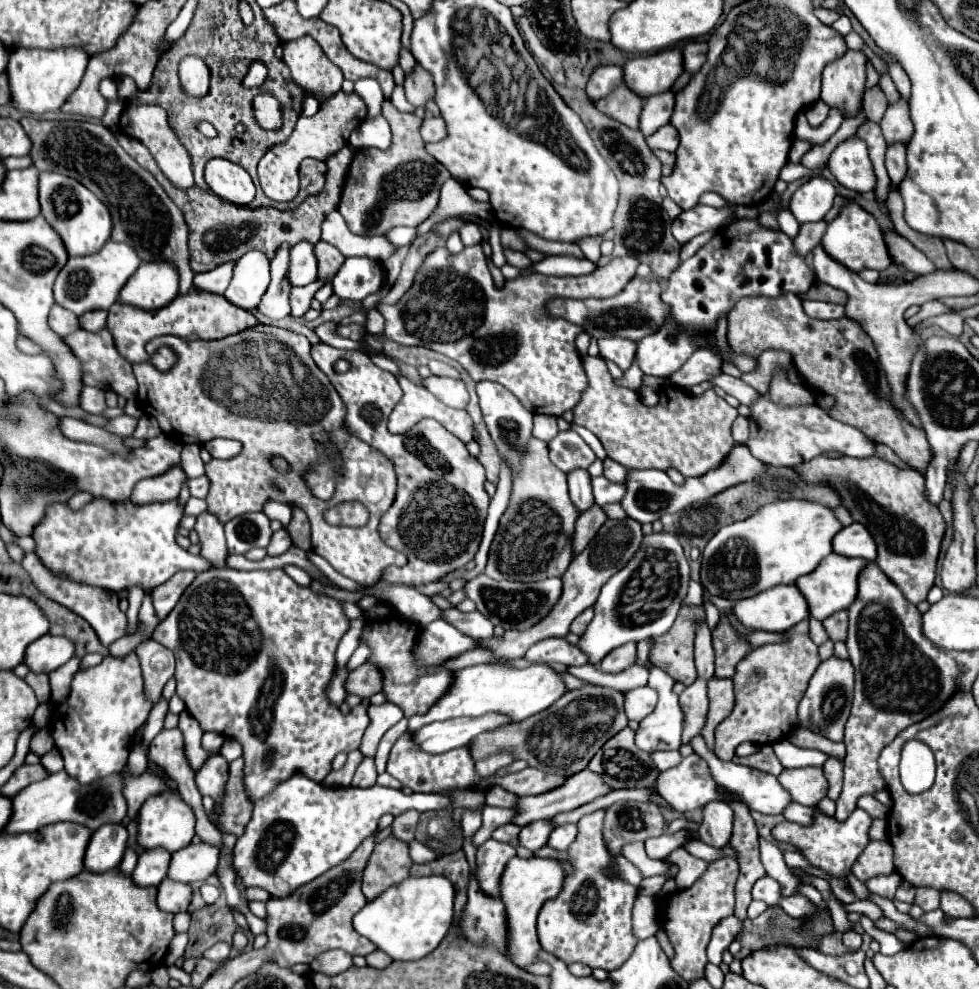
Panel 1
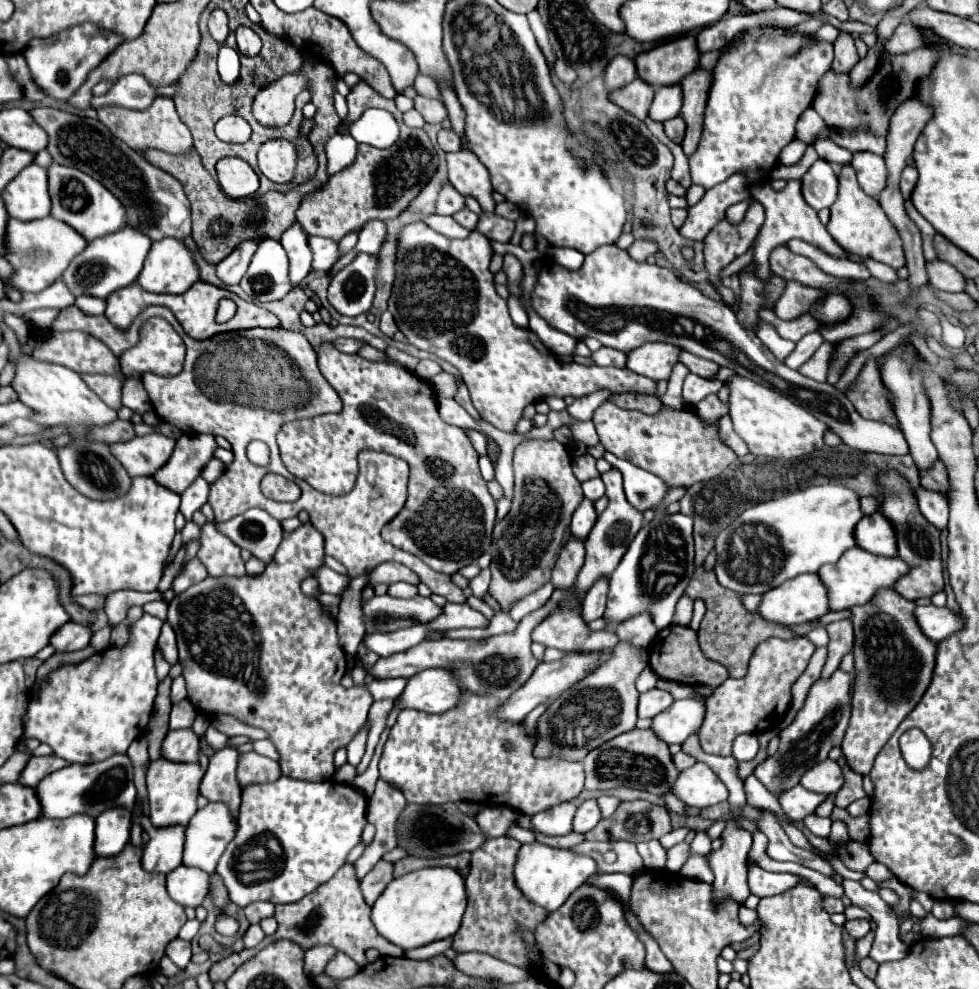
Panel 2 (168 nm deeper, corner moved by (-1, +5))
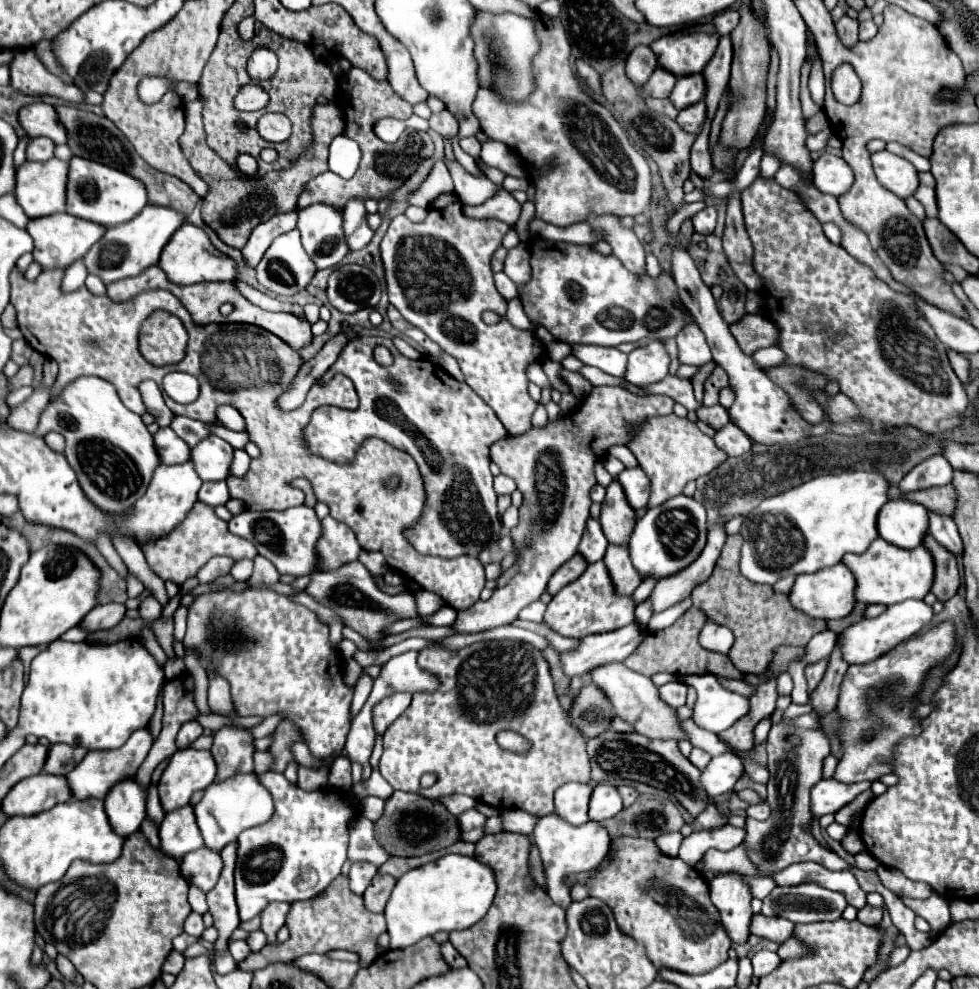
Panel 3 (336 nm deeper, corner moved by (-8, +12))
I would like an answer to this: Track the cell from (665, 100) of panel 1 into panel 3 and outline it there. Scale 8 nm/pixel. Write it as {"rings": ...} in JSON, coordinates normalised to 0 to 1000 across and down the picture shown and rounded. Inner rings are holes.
{"rings":[[[705,75],[701,79],[691,81],[691,87],[684,95],[684,103],[688,105],[688,109],[699,111],[701,107],[715,103],[719,93],[721,93],[721,87],[717,83],[717,75]]]}

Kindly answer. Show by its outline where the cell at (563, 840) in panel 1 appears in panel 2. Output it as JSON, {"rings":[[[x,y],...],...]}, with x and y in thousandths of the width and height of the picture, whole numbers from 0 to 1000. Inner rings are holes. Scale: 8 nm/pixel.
{"rings":[[[598,808],[585,828],[585,840],[587,842],[600,842],[614,830],[614,818],[608,808]]]}

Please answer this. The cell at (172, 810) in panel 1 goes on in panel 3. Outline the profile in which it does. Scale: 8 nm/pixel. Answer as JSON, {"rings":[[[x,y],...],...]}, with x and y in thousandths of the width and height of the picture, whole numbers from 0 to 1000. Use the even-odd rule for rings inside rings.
{"rings":[[[180,758],[161,791],[161,803],[168,821],[192,815],[196,803],[215,795],[219,785],[221,772],[215,758]]]}

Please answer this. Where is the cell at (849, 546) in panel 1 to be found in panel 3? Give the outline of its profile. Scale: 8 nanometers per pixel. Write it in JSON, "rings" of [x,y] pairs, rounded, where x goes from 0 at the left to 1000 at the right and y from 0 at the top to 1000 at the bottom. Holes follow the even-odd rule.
{"rings":[[[909,506],[897,520],[897,540],[917,552],[936,554],[948,536],[948,516],[936,508]]]}

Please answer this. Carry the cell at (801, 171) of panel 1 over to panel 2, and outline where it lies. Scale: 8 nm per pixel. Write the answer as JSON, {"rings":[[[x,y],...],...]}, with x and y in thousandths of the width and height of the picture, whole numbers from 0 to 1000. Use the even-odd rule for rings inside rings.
{"rings":[[[826,108],[814,123],[814,139],[820,141],[820,143],[828,143],[839,130],[843,129],[846,128],[841,124],[841,120]]]}

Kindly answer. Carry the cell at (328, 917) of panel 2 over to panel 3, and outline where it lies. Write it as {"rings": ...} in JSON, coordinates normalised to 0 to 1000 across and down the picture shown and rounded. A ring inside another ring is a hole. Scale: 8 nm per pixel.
{"rings":[[[349,884],[329,904],[325,904],[313,912],[298,912],[296,922],[292,926],[292,936],[296,940],[296,948],[292,952],[280,954],[280,957],[272,954],[266,963],[255,963],[253,969],[243,973],[241,979],[257,983],[276,973],[284,973],[284,971],[298,973],[311,965],[317,965],[317,963],[331,965],[341,959],[364,963],[368,969],[368,977],[374,979],[386,967],[386,963],[384,963],[386,946],[394,942],[392,924],[382,924],[382,922],[374,920],[370,906],[366,906],[358,900],[358,890],[355,890],[355,886],[349,886]]]}

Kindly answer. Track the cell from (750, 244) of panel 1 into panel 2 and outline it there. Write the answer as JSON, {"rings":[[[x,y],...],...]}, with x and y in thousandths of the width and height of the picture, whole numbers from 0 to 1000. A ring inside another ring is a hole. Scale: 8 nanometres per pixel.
{"rings":[[[661,347],[640,357],[640,373],[667,385],[683,383],[687,369],[692,367],[694,351],[681,347]]]}

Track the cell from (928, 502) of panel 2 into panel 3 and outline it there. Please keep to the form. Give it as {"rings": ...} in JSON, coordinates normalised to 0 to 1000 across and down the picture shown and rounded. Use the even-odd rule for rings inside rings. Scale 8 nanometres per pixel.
{"rings":[[[948,518],[950,522],[950,540],[962,550],[966,552],[970,558],[974,560],[983,560],[983,546],[979,542],[979,536],[977,536],[977,530],[972,524],[964,522],[964,520],[958,520],[958,518]]]}

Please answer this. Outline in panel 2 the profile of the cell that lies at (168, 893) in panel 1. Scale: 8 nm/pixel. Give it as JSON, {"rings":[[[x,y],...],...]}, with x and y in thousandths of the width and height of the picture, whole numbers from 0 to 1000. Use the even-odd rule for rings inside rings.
{"rings":[[[183,875],[183,879],[171,885],[171,901],[175,909],[185,913],[187,917],[203,917],[213,903],[213,883]]]}

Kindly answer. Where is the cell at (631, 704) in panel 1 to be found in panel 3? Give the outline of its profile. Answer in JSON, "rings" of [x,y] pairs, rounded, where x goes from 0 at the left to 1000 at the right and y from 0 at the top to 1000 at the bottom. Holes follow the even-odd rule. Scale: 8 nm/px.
{"rings":[[[682,690],[672,696],[672,702],[686,716],[701,712],[701,692],[697,692],[697,690]]]}

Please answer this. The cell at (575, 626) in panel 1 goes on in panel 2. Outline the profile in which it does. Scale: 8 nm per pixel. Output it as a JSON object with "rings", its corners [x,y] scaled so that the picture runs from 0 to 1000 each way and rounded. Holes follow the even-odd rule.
{"rings":[[[616,583],[616,587],[608,587],[608,592],[600,598],[600,604],[596,608],[596,626],[600,630],[616,624],[620,600],[622,600],[622,585],[620,583]]]}

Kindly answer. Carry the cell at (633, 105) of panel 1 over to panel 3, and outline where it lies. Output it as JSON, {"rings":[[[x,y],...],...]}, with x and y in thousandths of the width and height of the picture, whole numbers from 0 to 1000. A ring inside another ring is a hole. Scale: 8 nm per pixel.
{"rings":[[[674,67],[666,73],[664,81],[652,89],[652,95],[656,99],[682,99],[684,91],[688,89],[688,75],[684,75],[682,71],[676,71]]]}

